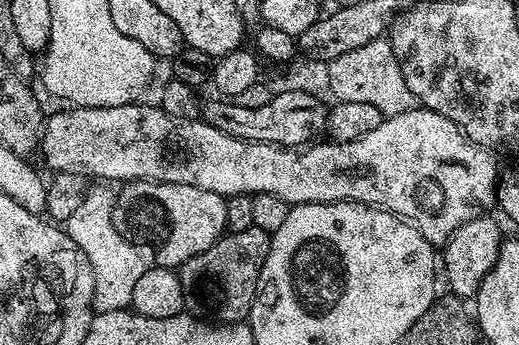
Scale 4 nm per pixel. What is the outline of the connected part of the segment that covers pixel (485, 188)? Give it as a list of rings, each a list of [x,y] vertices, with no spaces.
[[[135,103],[132,105],[121,105],[120,107],[62,107],[59,113],[54,113],[45,118],[42,127],[42,140],[40,142],[40,157],[46,160],[46,165],[54,173],[81,173],[87,178],[103,177],[106,181],[118,181],[125,183],[127,181],[163,181],[164,183],[184,183],[185,185],[195,185],[204,191],[219,193],[221,197],[235,197],[241,193],[264,195],[276,195],[284,199],[286,204],[293,207],[295,205],[307,205],[308,203],[328,203],[329,201],[359,201],[362,205],[373,205],[375,209],[385,209],[388,213],[395,213],[403,221],[408,221],[414,225],[424,239],[435,247],[445,246],[450,237],[457,229],[464,227],[472,219],[483,216],[490,208],[493,210],[496,205],[496,194],[498,192],[498,182],[500,180],[500,168],[498,169],[499,158],[483,145],[477,145],[470,141],[452,119],[444,119],[444,115],[436,115],[436,111],[415,107],[408,111],[388,117],[382,120],[380,127],[376,131],[368,131],[355,141],[340,141],[337,143],[311,143],[305,147],[287,147],[285,145],[273,145],[263,141],[245,141],[236,139],[232,135],[224,135],[224,131],[216,131],[207,121],[201,119],[189,121],[188,119],[172,119],[157,104],[142,105]]]

